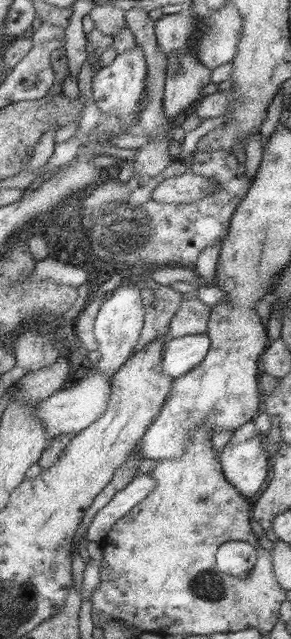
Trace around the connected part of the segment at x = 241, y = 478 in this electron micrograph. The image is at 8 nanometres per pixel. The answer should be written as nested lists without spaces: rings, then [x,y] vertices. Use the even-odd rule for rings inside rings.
[[[253,420],[243,423],[220,454],[222,473],[227,482],[245,499],[260,491],[267,477],[267,448]]]

